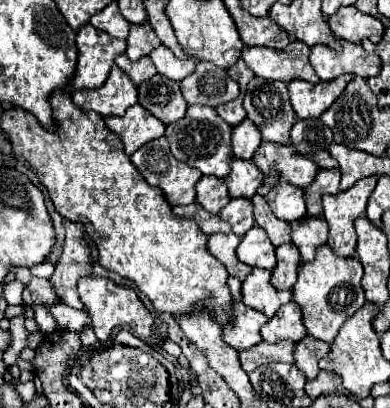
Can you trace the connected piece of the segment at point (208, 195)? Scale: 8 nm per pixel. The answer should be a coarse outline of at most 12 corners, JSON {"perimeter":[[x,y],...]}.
{"perimeter":[[219,177],[197,181],[197,203],[219,213],[229,191]]}

